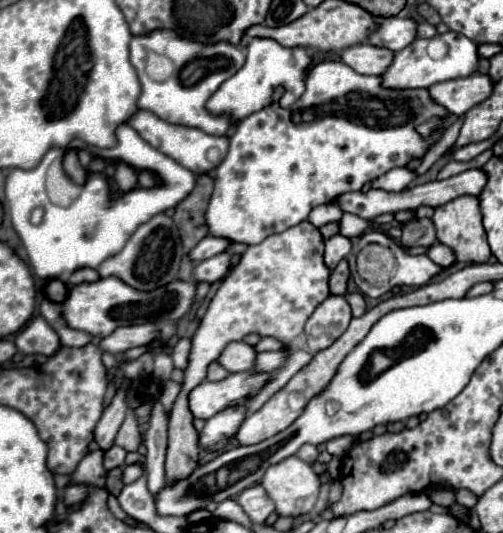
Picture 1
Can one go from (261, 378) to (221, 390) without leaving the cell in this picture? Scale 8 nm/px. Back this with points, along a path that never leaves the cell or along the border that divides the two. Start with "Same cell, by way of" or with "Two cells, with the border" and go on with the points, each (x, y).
Same cell, by way of (243, 391)

